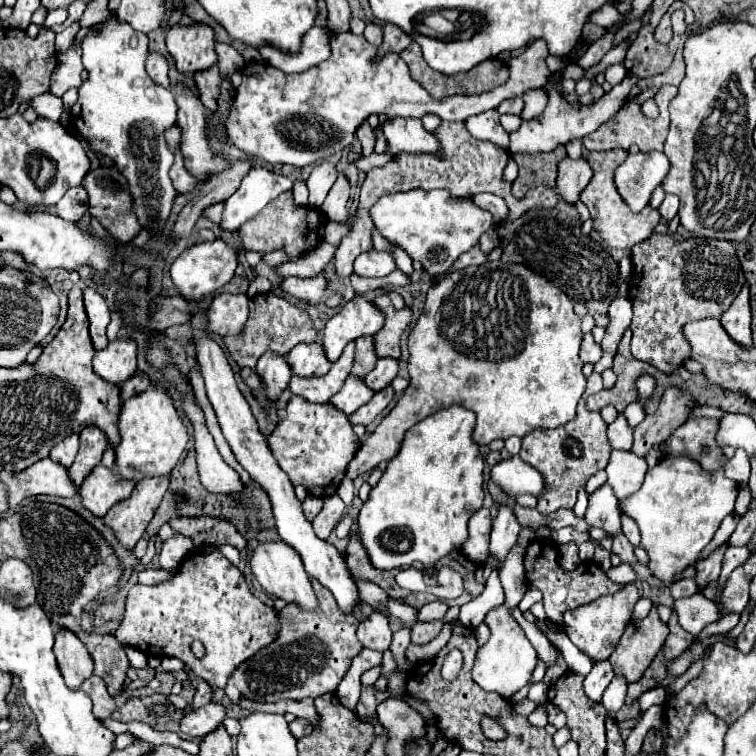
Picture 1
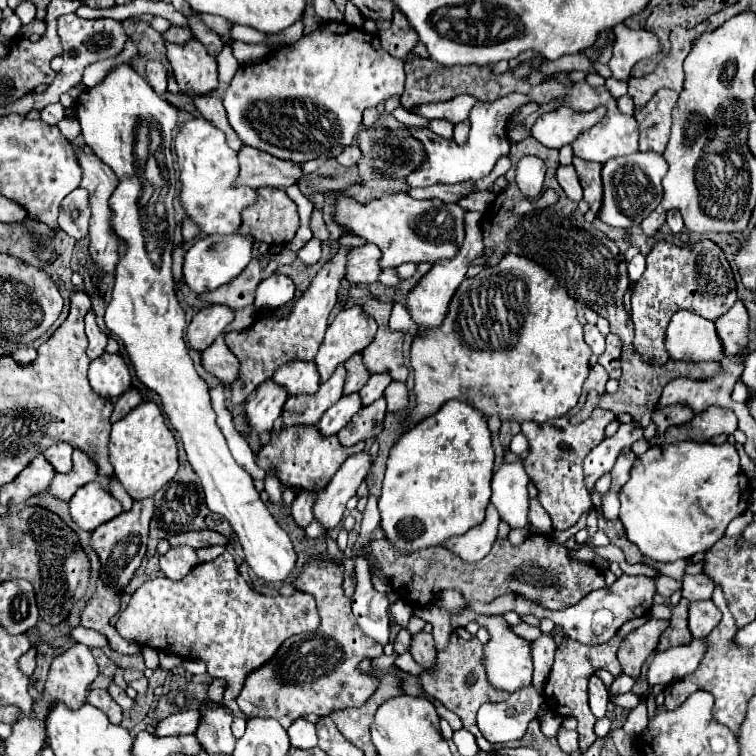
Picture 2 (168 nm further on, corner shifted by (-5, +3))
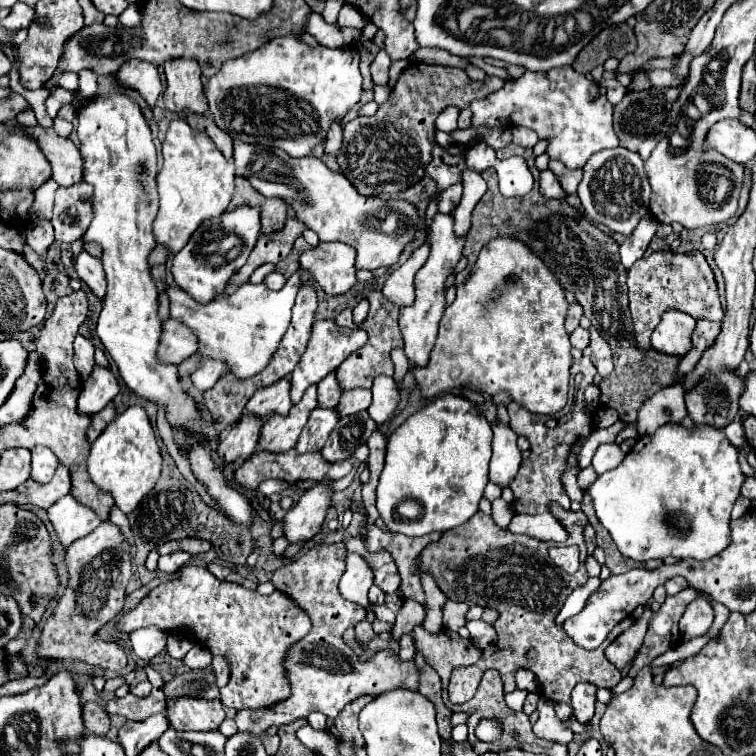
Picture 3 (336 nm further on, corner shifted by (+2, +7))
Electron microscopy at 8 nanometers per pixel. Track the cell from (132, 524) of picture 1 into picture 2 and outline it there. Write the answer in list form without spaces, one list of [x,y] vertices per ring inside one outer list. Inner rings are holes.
[[[147,498],[147,500],[141,500],[141,502],[133,502],[133,508],[129,512],[119,514],[117,518],[113,518],[105,526],[99,526],[91,534],[91,548],[97,552],[101,568],[99,568],[95,592],[89,598],[87,606],[79,612],[81,626],[97,630],[99,634],[103,634],[107,638],[109,646],[113,650],[117,650],[119,654],[141,652],[141,646],[137,642],[123,640],[109,622],[121,608],[121,592],[123,592],[123,588],[131,582],[131,578],[135,576],[137,568],[141,566],[141,560],[145,556],[145,550],[147,550],[147,534],[149,534],[151,518],[153,518],[153,498]]]

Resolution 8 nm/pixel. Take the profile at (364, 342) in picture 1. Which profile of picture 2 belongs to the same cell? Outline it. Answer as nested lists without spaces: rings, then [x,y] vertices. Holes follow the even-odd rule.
[[[361,354],[351,356],[345,362],[345,370],[347,370],[347,376],[345,376],[345,386],[343,386],[343,396],[359,392],[361,386],[365,386],[365,382],[369,380],[369,372],[361,362]]]

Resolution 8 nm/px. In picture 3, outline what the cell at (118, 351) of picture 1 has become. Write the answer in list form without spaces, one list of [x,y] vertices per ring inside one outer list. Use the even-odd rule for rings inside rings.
[[[96,364],[86,382],[82,382],[82,392],[78,396],[78,410],[88,416],[94,416],[118,394],[118,390],[120,386],[114,374],[108,368]]]

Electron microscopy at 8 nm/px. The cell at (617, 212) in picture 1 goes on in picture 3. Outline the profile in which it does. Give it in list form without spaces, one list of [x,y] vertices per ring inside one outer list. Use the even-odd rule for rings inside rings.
[[[550,160],[550,170],[558,176],[560,184],[564,186],[564,190],[566,190],[568,194],[576,196],[576,190],[578,190],[578,184],[582,182],[584,170],[582,170],[582,168],[570,170],[570,168],[564,166],[564,162],[560,162],[560,160]]]

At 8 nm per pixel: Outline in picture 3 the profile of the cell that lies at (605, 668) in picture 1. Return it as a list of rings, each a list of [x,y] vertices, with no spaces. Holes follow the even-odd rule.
[[[578,682],[572,690],[572,708],[578,722],[590,722],[596,704],[596,686],[592,682]]]

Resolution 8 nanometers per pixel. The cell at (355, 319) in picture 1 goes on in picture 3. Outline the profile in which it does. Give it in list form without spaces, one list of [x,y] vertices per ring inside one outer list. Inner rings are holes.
[[[328,318],[328,320],[320,320],[320,322],[314,322],[314,328],[312,328],[312,338],[308,342],[308,348],[306,352],[302,354],[302,360],[300,364],[294,368],[294,372],[290,374],[290,382],[292,382],[292,400],[294,404],[300,402],[302,394],[306,392],[306,388],[310,384],[318,384],[326,374],[330,374],[332,370],[336,370],[346,358],[348,354],[352,354],[354,350],[362,348],[368,340],[368,334],[366,330],[362,328],[340,328],[336,324],[336,320]]]

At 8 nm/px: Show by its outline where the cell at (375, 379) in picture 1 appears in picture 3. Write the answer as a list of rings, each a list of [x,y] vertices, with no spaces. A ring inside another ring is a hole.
[[[352,388],[352,390],[344,390],[340,404],[338,404],[338,412],[340,416],[348,416],[348,414],[356,414],[362,410],[368,410],[372,402],[372,394],[368,388]]]

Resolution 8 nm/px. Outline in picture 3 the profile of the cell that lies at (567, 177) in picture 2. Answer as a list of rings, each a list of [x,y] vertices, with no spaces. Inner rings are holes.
[[[552,170],[540,172],[540,192],[546,198],[566,198],[566,192],[560,186],[560,182],[558,182],[558,178],[556,178],[556,174]]]

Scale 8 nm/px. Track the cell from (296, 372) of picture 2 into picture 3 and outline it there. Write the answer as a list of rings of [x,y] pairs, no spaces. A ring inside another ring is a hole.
[[[280,378],[278,382],[258,388],[254,396],[248,400],[246,410],[256,416],[270,416],[270,414],[288,414],[292,408],[290,398],[290,380]]]

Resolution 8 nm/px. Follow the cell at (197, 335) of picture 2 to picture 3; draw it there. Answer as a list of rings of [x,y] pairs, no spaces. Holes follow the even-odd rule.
[[[168,318],[164,320],[162,340],[160,340],[160,360],[180,364],[182,360],[190,358],[198,350],[198,336],[186,324]]]

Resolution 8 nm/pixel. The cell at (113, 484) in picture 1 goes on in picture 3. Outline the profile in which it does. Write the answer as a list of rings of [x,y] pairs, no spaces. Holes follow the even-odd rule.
[[[66,494],[60,498],[60,502],[52,504],[48,518],[54,524],[54,530],[64,546],[70,546],[74,540],[90,534],[96,526],[102,524],[98,514],[72,494]]]

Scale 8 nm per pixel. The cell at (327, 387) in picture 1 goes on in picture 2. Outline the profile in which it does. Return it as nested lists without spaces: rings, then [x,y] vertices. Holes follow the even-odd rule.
[[[339,366],[335,374],[313,396],[291,396],[283,406],[283,426],[317,426],[319,418],[331,408],[343,392],[345,368]]]

